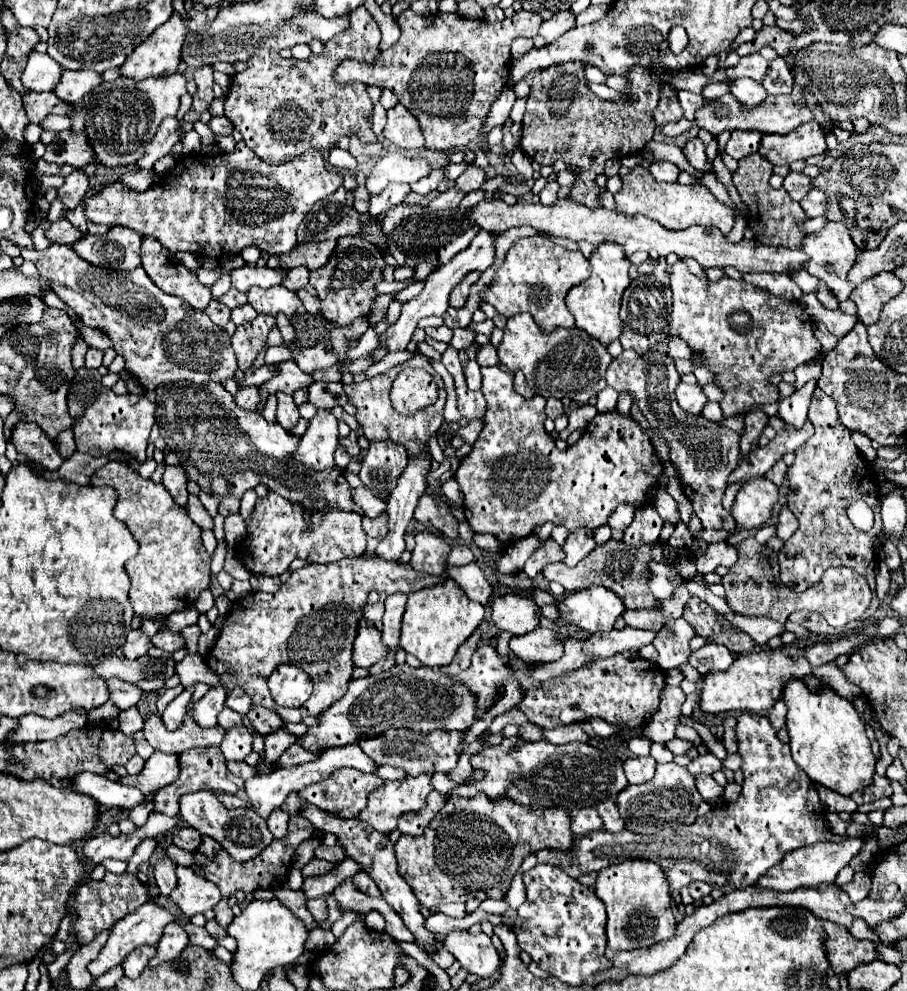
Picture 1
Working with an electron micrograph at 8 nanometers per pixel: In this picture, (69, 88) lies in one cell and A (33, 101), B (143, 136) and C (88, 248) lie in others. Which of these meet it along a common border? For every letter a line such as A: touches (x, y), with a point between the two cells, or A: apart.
A: touches (60, 98)
B: touches (90, 90)
C: apart

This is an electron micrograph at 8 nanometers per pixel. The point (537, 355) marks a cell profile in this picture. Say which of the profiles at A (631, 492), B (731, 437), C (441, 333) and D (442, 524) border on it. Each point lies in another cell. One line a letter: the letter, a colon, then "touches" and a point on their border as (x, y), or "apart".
A: touches (507, 367)
B: touches (606, 370)
C: apart
D: apart

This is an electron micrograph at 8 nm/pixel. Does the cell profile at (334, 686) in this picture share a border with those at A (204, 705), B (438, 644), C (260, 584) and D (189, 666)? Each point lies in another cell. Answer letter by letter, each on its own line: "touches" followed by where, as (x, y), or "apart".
A: touches (223, 689)
B: touches (427, 586)
C: touches (268, 592)
D: touches (212, 670)

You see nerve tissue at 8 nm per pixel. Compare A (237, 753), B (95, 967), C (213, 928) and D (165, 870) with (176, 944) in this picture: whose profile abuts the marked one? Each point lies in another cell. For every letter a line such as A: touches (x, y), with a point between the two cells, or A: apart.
A: apart
B: touches (163, 931)
C: apart
D: apart

